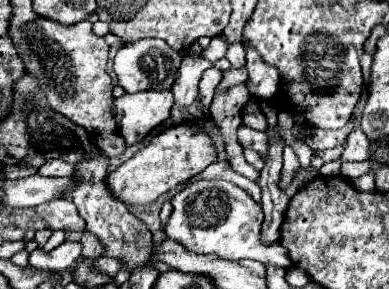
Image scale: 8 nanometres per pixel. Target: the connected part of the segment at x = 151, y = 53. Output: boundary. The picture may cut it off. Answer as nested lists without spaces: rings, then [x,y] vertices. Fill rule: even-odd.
[[[145,38],[131,44],[125,44],[113,58],[113,70],[119,80],[119,86],[125,92],[141,92],[141,90],[169,90],[177,78],[177,70],[181,64],[181,54],[165,44],[159,38]]]

